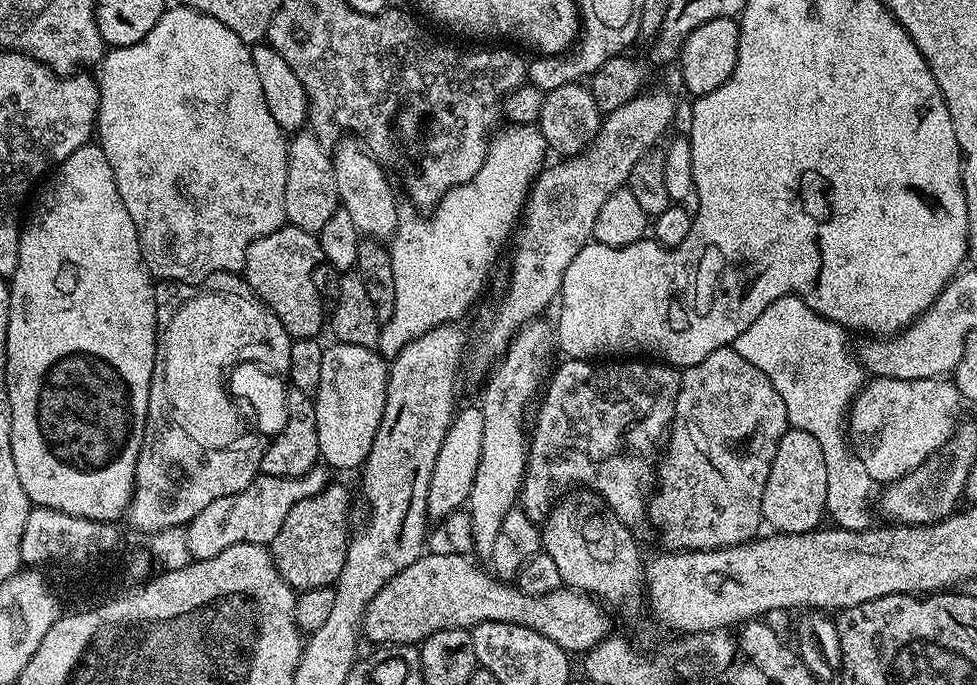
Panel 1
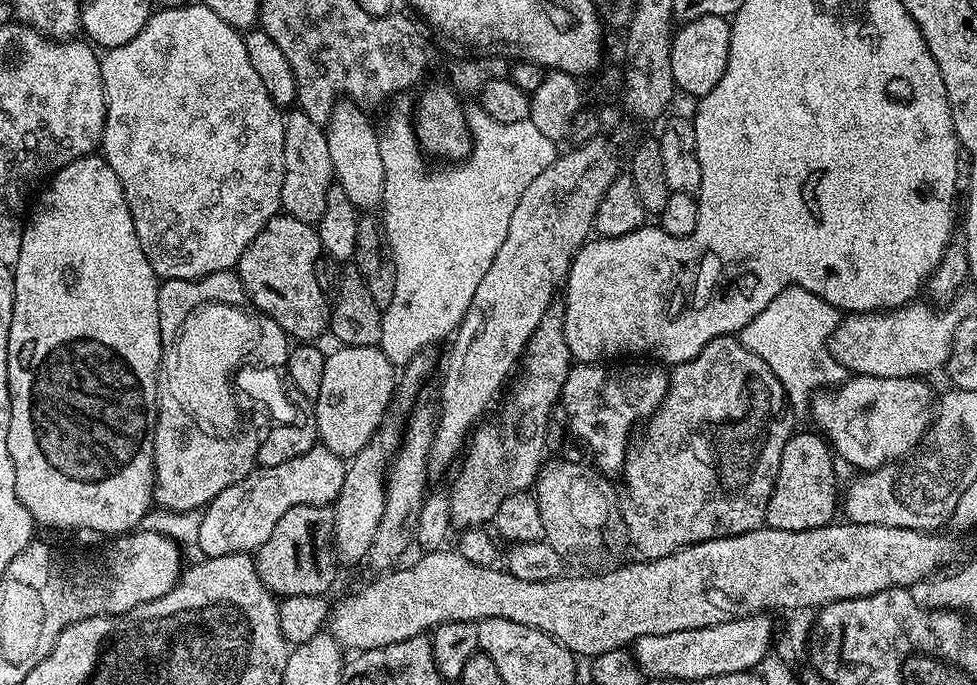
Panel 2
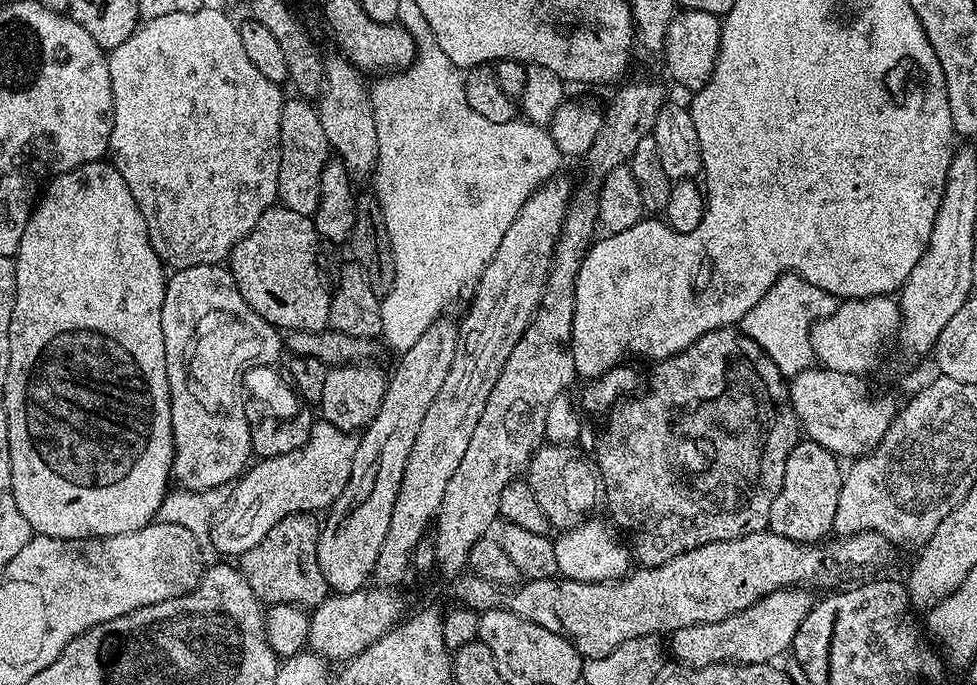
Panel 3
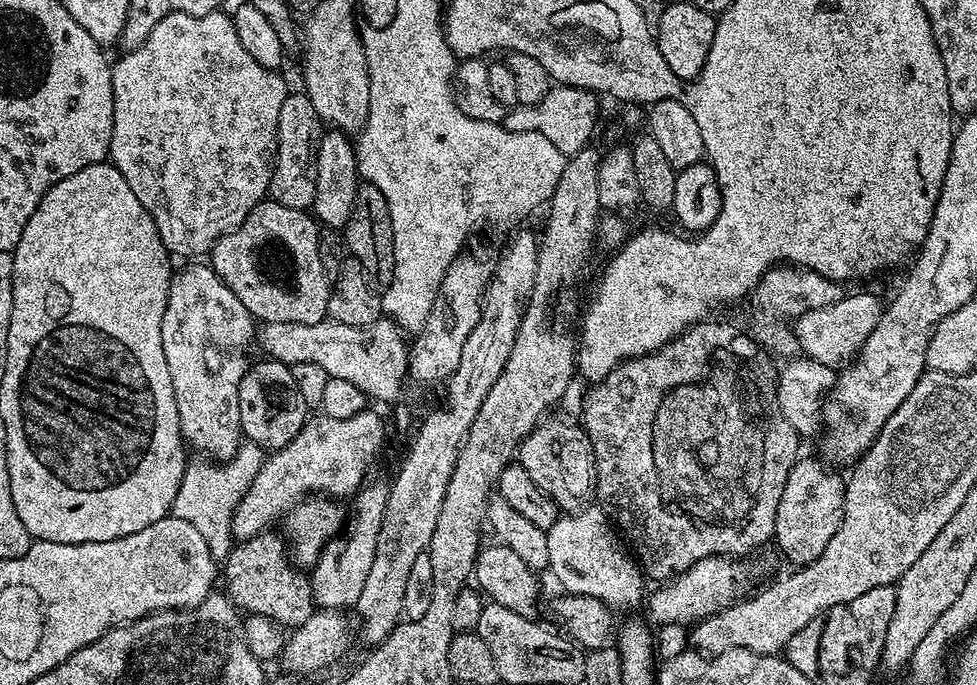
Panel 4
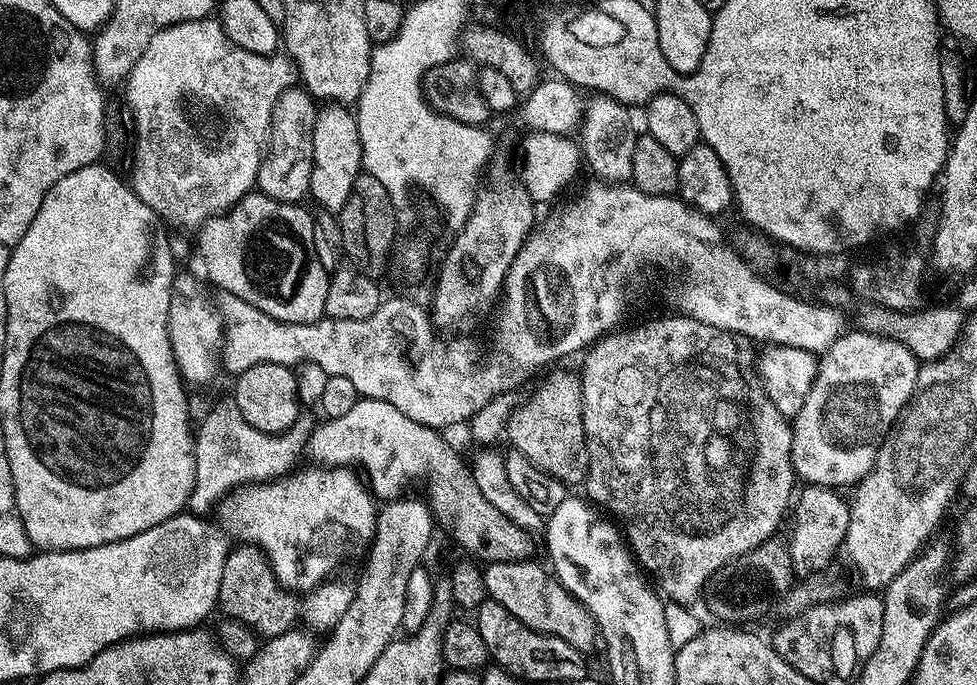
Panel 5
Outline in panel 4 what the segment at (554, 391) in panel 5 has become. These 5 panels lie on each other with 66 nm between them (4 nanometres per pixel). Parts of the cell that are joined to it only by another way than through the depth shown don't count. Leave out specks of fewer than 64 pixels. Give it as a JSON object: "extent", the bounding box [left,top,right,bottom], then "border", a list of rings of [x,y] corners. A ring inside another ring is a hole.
{"extent":[518,419,596,510],"border":[[[541,419],[529,436],[525,436],[518,449],[518,463],[534,478],[534,483],[540,487],[556,503],[561,510],[576,510],[585,503],[587,496],[593,495],[596,487],[596,456],[592,452],[592,444],[588,434],[579,423],[572,420]]]}

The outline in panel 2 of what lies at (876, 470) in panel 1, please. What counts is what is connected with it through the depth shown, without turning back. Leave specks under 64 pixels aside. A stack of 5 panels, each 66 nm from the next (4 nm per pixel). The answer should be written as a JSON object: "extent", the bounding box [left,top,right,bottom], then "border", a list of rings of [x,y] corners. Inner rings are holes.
{"extent":[810,376,934,470],"border":[[[857,376],[845,379],[844,383],[831,390],[821,390],[812,397],[810,409],[816,419],[815,427],[828,441],[833,453],[856,470],[881,468],[883,464],[899,462],[912,455],[920,447],[934,411],[934,392],[920,378],[874,378]]]}

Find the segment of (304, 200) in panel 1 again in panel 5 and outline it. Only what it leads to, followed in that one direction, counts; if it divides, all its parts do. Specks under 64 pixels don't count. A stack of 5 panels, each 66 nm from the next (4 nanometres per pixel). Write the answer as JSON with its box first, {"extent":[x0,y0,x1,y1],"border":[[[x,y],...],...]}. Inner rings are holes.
{"extent":[257,86,317,204],"border":[[[293,86],[280,96],[280,103],[274,110],[271,118],[272,139],[270,147],[264,157],[264,163],[260,165],[260,174],[257,180],[259,191],[265,196],[274,198],[283,204],[300,204],[303,196],[309,195],[310,174],[314,170],[314,126],[316,125],[317,101],[303,86]]]}

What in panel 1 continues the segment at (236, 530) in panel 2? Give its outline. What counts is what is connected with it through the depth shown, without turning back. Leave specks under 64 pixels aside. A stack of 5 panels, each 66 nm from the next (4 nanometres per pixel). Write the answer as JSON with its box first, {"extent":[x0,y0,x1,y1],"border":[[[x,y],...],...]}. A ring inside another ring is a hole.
{"extent":[186,467,329,560],"border":[[[323,467],[311,468],[304,476],[266,476],[259,475],[254,483],[236,496],[218,498],[218,502],[210,502],[202,514],[198,514],[186,525],[186,539],[192,560],[214,558],[214,554],[222,554],[235,544],[271,545],[272,539],[282,530],[282,522],[286,522],[286,514],[298,502],[311,496],[317,496],[329,483]]]}

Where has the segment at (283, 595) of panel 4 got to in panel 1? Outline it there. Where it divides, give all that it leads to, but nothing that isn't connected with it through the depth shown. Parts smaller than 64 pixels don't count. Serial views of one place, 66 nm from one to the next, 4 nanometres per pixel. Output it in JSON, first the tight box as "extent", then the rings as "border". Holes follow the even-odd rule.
{"extent":[270,482,349,590],"border":[[[335,482],[325,486],[317,496],[294,505],[290,514],[286,514],[286,522],[282,522],[282,530],[278,530],[270,545],[276,568],[284,581],[297,590],[335,585],[344,569],[349,549],[348,492]]]}

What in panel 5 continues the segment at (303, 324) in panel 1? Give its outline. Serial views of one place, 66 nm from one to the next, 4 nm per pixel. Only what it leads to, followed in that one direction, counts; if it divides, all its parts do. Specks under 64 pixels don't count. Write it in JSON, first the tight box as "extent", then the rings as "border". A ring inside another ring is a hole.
{"extent":[198,190,330,324],"border":[[[253,190],[242,197],[231,211],[208,220],[198,230],[198,236],[200,256],[204,259],[203,275],[213,285],[216,283],[221,288],[221,293],[236,296],[242,302],[262,310],[262,314],[270,314],[270,318],[278,322],[317,324],[325,319],[330,274],[322,266],[322,262],[318,262],[318,254],[314,254],[314,216],[304,206],[283,204],[259,190]]]}

